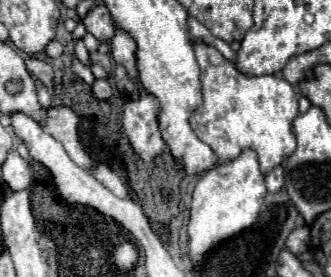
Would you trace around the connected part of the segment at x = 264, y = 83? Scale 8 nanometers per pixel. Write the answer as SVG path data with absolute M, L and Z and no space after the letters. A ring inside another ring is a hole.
M196 43L194 51L200 65L204 93L202 107L198 107L190 119L196 135L214 149L220 161L236 159L236 155L240 155L244 149L256 151L266 175L296 149L292 121L298 115L298 97L294 87L284 77L276 75L244 75L234 67L234 63L224 59L206 43Z

